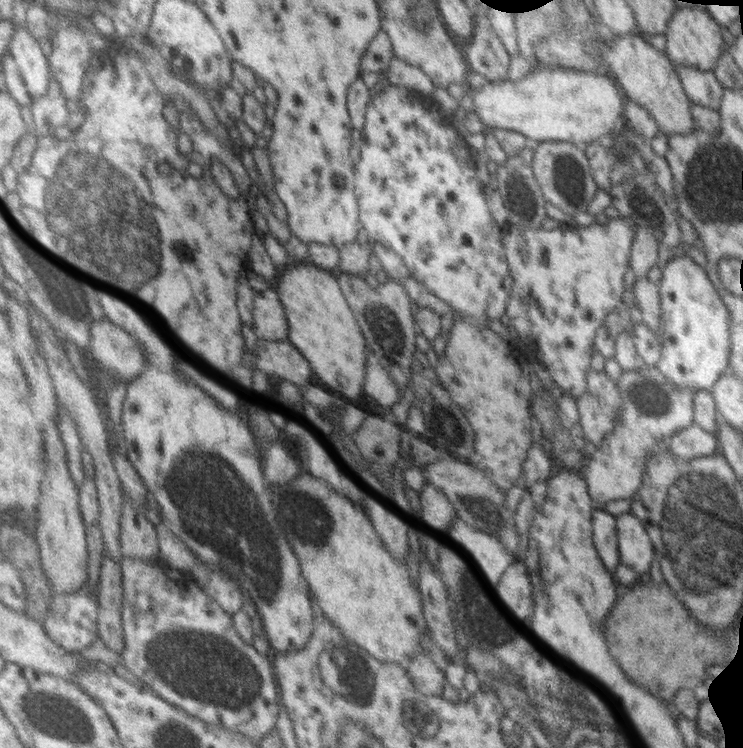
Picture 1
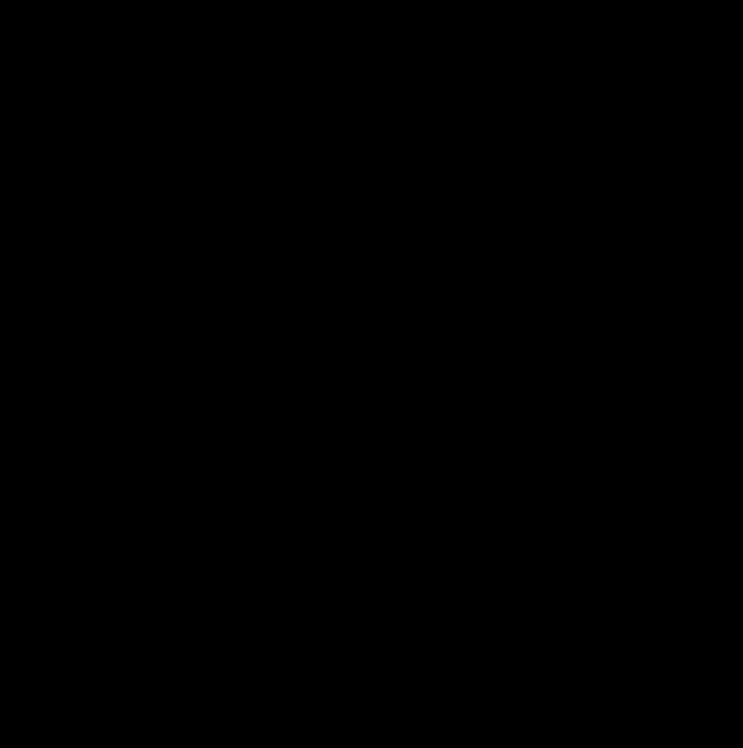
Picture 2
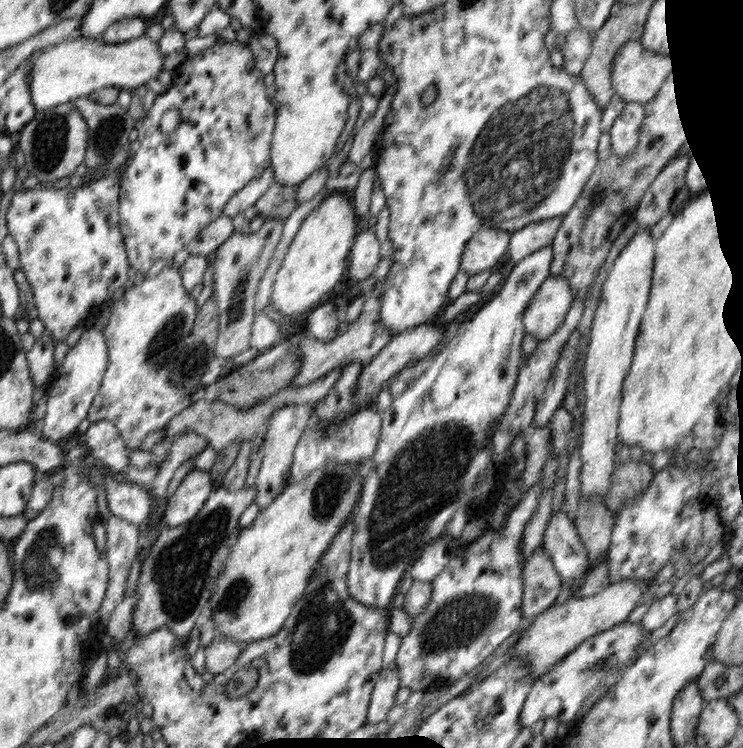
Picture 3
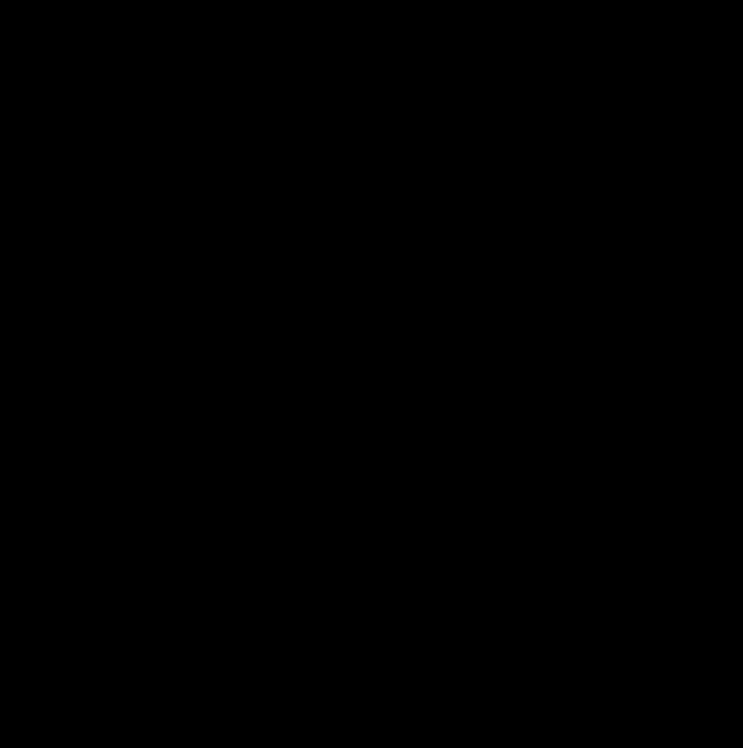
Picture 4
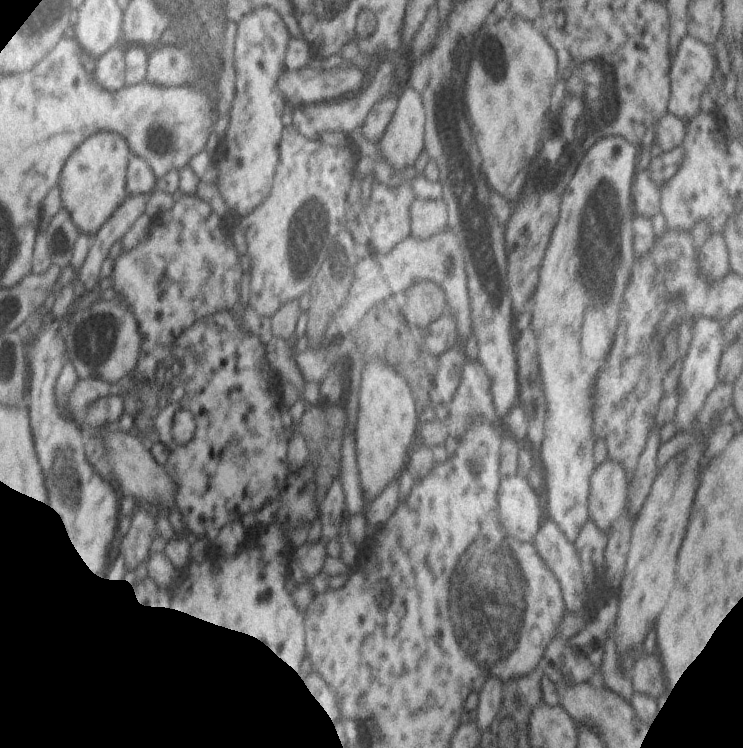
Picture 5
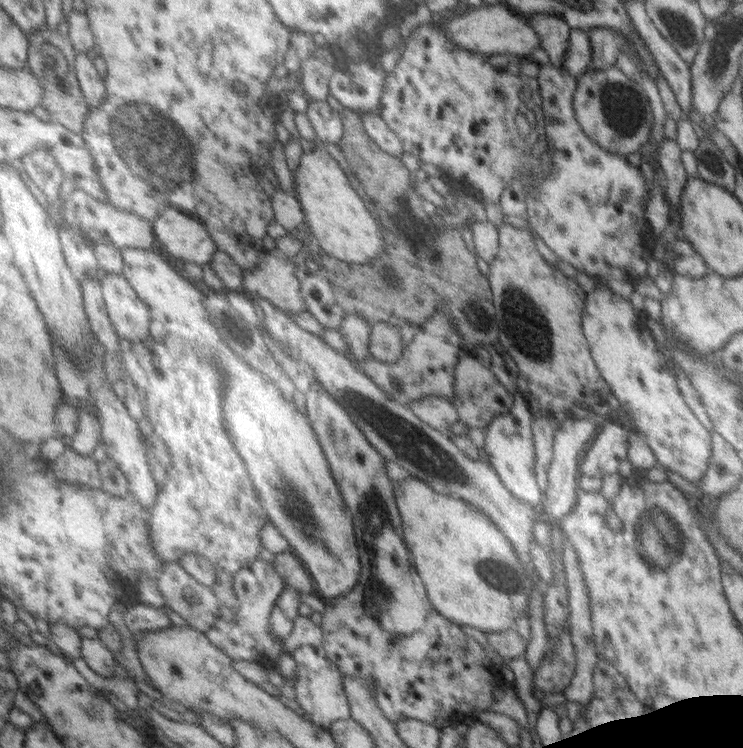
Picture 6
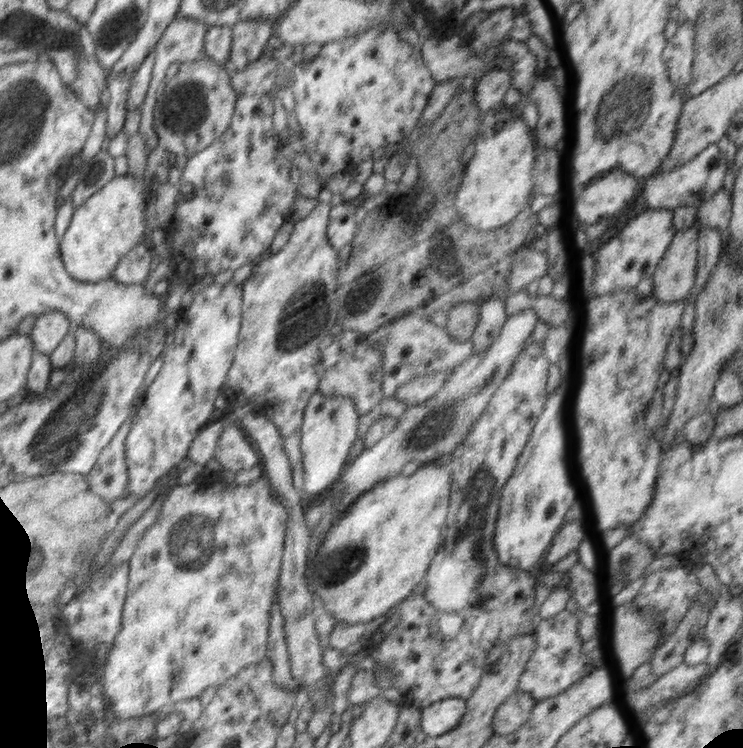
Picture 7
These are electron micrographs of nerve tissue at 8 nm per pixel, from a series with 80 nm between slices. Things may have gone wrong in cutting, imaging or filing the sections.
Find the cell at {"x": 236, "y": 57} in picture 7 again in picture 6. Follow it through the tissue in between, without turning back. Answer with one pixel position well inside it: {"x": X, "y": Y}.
{"x": 553, "y": 35}

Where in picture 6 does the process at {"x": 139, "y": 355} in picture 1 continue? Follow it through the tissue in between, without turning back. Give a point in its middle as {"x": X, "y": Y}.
{"x": 129, "y": 319}

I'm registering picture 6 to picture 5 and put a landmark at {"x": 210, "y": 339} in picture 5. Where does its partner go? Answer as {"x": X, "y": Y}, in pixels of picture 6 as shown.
{"x": 533, "y": 179}

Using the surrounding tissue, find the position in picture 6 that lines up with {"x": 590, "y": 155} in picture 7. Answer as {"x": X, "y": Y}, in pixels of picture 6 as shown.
{"x": 192, "y": 189}

